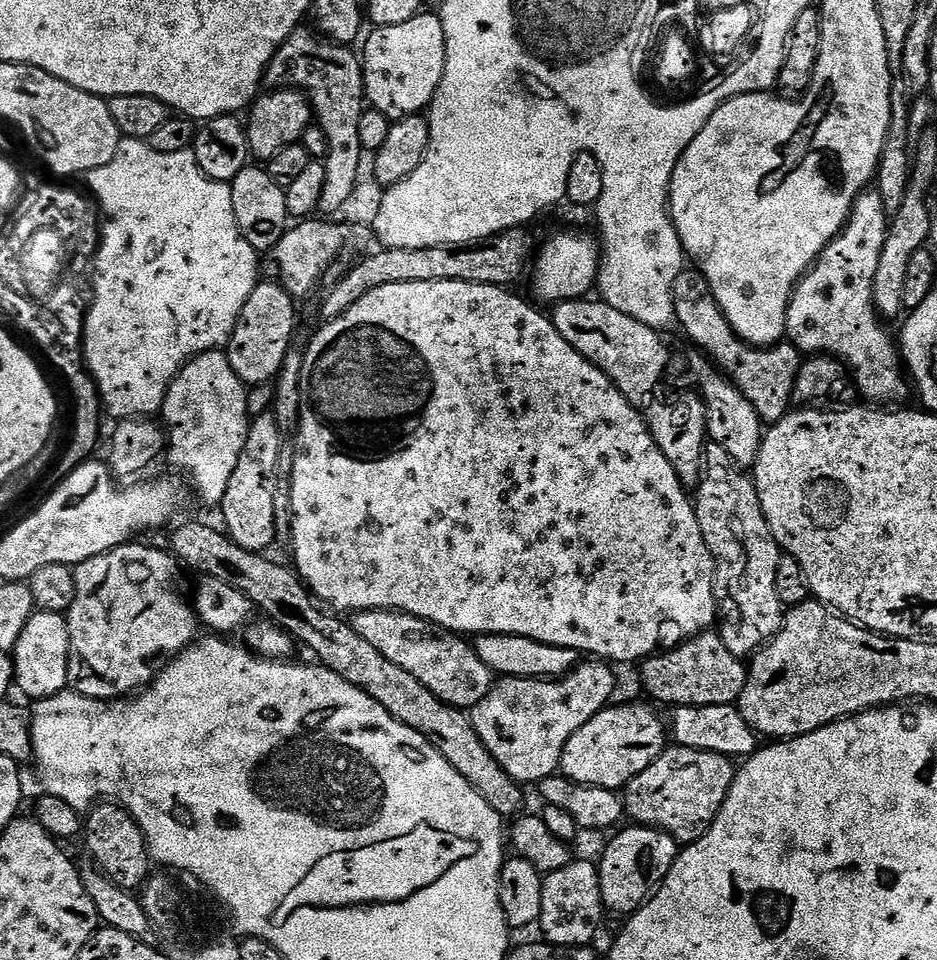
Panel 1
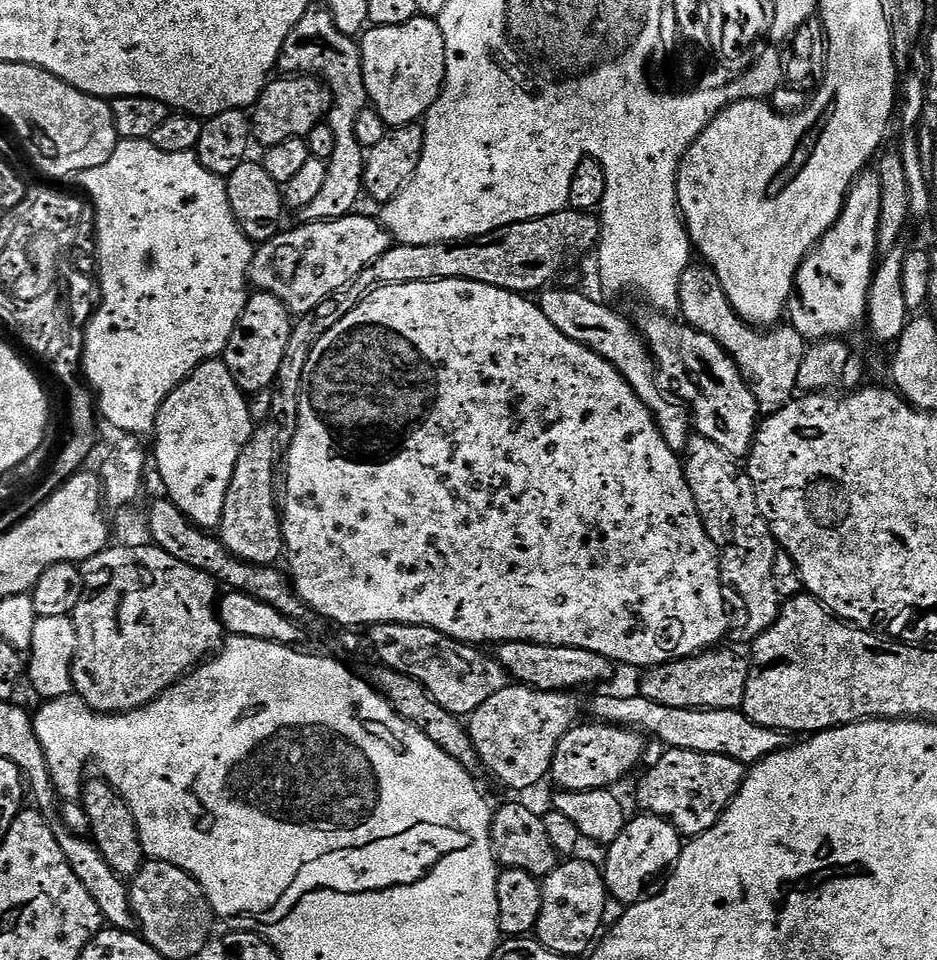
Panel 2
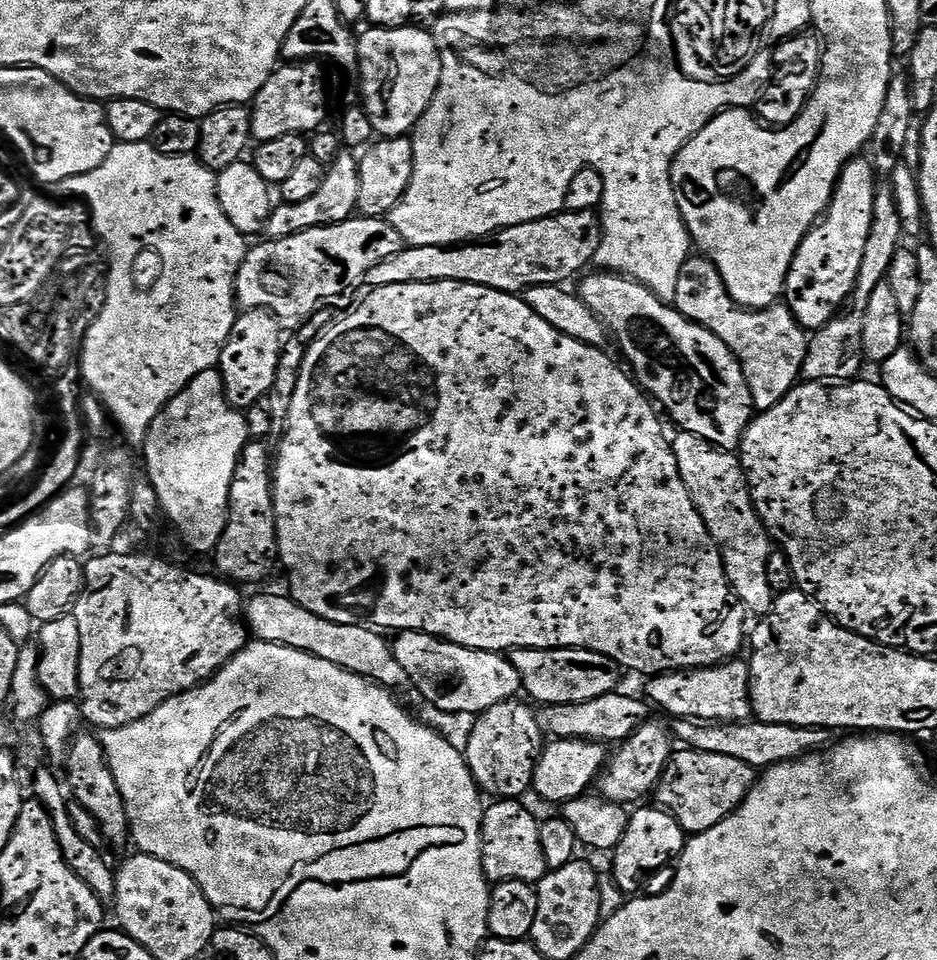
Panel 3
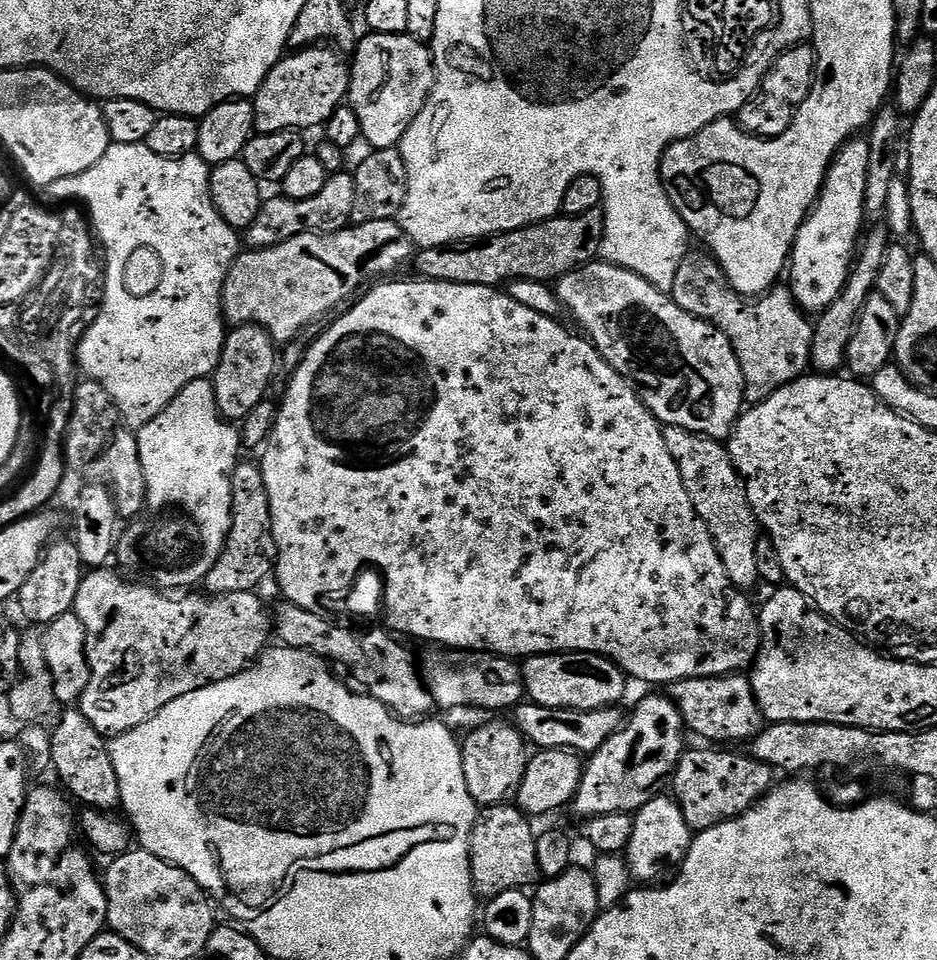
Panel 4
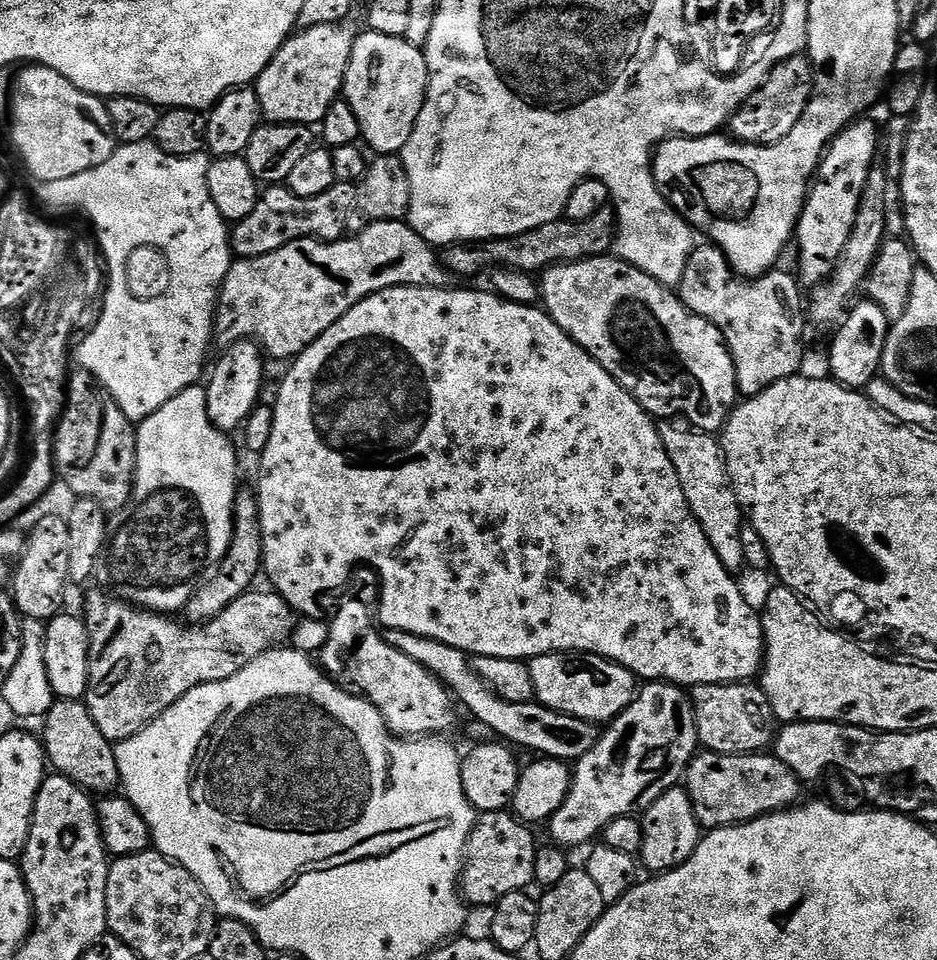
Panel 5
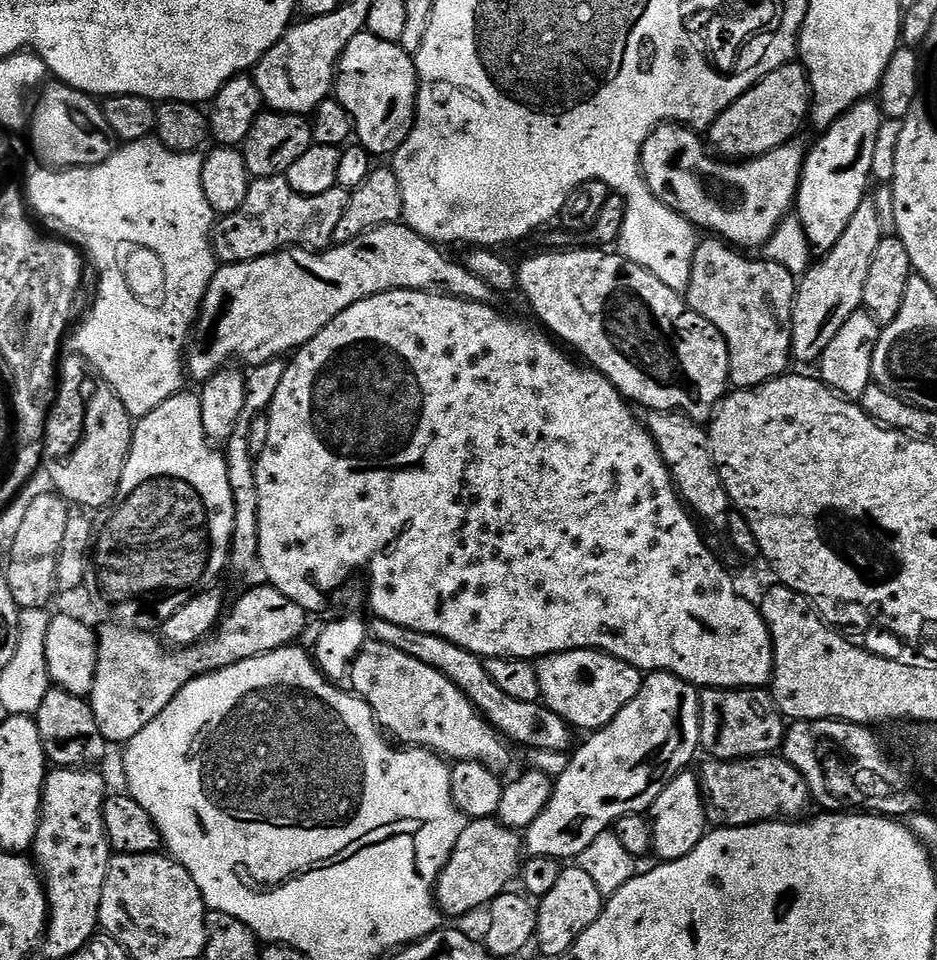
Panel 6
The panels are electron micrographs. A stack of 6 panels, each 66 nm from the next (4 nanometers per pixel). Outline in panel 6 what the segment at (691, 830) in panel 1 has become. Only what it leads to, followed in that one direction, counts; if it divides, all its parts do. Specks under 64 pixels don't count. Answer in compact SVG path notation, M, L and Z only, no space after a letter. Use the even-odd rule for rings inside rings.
M773 754L770 756L755 756L749 760L713 760L709 759L707 761L708 765L704 769L699 769L698 775L700 777L700 782L704 790L704 807L708 813L708 823L709 825L718 828L741 828L742 826L750 826L751 824L762 824L765 822L796 822L805 815L804 811L808 807L813 807L814 801L812 799L812 791L808 789L808 783L806 778L802 778L802 774L798 774L798 770L794 770L794 766L789 764L787 760L784 759L783 755Z

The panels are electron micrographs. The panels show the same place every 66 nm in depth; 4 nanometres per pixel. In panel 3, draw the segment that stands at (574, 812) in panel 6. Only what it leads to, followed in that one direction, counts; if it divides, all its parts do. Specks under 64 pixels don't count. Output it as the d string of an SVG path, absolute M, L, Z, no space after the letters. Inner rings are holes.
M655 718L649 719L609 755L608 763L605 764L604 771L601 772L598 781L599 795L614 804L635 805L640 802L635 802L635 800L642 799L647 792L649 795L660 783L660 776L664 773L664 768L673 751L674 737L669 725L667 723L659 724Z

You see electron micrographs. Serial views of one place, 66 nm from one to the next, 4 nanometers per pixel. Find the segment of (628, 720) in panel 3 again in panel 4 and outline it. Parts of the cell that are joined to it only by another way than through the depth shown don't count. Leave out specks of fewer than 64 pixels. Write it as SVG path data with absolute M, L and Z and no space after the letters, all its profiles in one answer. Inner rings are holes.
M524 702L515 709L514 723L529 745L537 749L564 748L568 752L591 754L598 751L607 740L614 738L614 734L618 734L618 730L624 727L626 716L620 710L616 706L598 710L570 710Z

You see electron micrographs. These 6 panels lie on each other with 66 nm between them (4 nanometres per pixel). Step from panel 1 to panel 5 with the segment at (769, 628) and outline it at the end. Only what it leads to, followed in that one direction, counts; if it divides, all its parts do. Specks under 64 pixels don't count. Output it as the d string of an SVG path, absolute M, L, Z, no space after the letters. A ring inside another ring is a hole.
M661 423L659 430L662 446L666 454L670 454L670 462L674 462L682 494L686 494L686 502L691 506L694 518L698 518L706 538L710 538L724 567L733 574L739 573L739 568L743 569L746 564L746 512L740 507L736 491L732 489L729 481L720 441L715 435L691 426L679 428L676 424L679 423Z

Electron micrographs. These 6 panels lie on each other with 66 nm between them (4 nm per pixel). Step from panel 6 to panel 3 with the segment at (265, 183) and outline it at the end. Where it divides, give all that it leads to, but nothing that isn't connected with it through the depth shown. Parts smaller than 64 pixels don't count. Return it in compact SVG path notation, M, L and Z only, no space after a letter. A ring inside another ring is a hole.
M341 151L340 157L333 164L327 165L324 181L321 188L318 189L318 194L314 194L314 198L306 198L306 202L281 203L279 206L273 207L272 217L266 222L263 235L270 240L290 238L294 234L305 232L311 228L321 228L353 219L358 212L359 169L359 159L351 151Z

